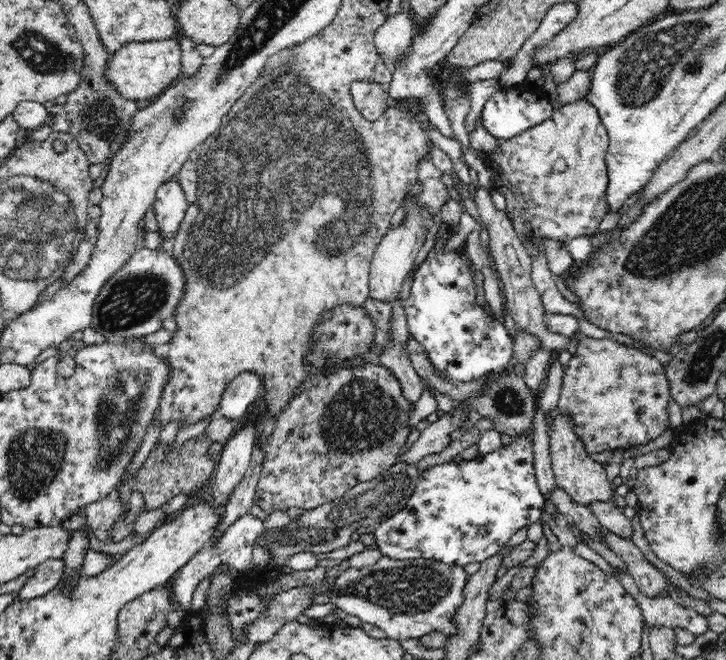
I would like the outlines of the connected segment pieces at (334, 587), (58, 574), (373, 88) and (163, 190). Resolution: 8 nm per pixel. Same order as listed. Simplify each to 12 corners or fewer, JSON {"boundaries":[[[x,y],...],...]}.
{"boundaries":[[[383,555],[346,568],[331,604],[387,638],[456,636],[463,566]],[[63,560],[39,564],[19,598],[36,598],[59,586],[65,577]],[[354,81],[355,107],[375,121],[392,102],[378,81]],[[178,175],[156,192],[159,232],[176,237],[190,208]]]}

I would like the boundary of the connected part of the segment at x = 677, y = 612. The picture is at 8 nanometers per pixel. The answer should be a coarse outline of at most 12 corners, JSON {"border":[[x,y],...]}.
{"border":[[630,574],[620,584],[639,602],[650,628],[680,628],[696,637],[709,626],[672,596],[646,597]]}

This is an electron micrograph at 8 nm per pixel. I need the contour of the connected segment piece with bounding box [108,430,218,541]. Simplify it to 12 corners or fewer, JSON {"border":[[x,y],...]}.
{"border":[[207,430],[178,445],[156,442],[143,466],[118,486],[130,513],[137,492],[143,513],[176,496],[194,495],[218,461]]}

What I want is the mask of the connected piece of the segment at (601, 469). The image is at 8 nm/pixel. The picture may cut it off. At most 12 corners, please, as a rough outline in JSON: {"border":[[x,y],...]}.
{"border":[[567,416],[549,449],[556,484],[574,504],[614,500],[605,465],[588,455]]}

